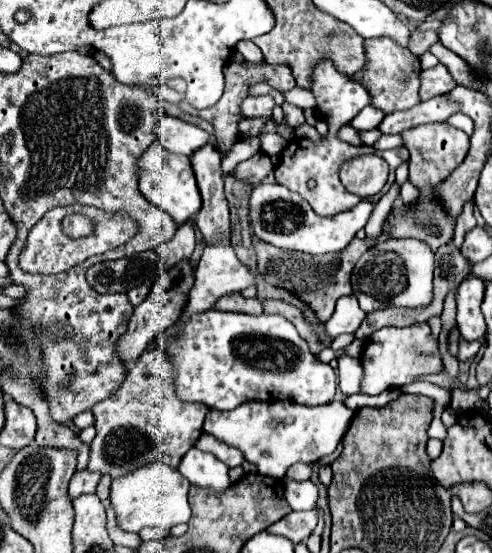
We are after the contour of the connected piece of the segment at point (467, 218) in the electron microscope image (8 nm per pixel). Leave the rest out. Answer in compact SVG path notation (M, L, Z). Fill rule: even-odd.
M473 202L465 204L463 212L459 214L457 218L457 228L455 228L455 236L453 236L453 246L455 248L461 248L463 244L463 238L465 238L465 232L473 230L475 228L475 218L473 218Z

